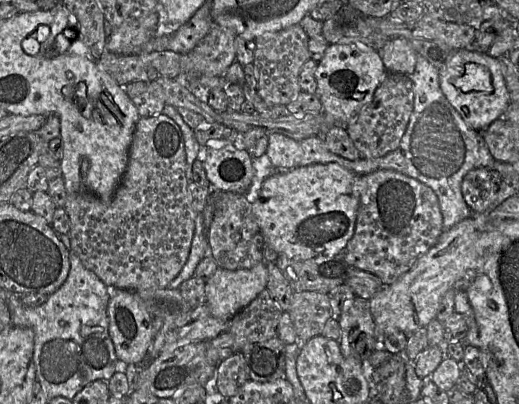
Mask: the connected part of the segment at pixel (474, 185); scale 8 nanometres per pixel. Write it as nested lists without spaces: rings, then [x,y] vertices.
[[[476,168],[463,178],[461,192],[473,213],[485,211],[494,202],[503,178],[494,169]]]

